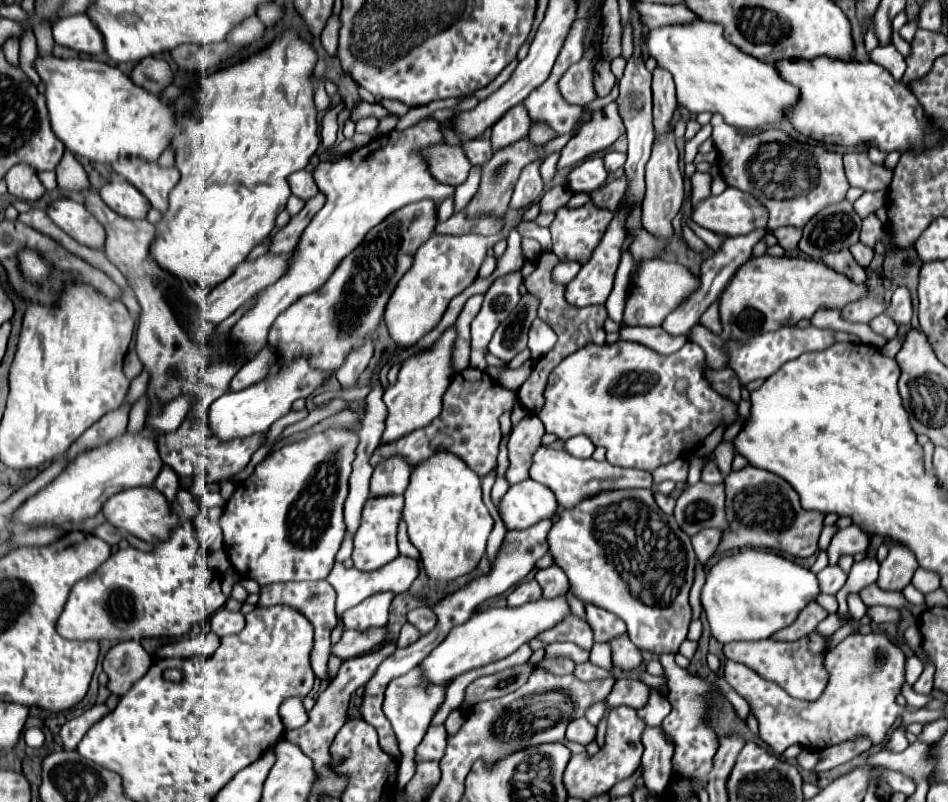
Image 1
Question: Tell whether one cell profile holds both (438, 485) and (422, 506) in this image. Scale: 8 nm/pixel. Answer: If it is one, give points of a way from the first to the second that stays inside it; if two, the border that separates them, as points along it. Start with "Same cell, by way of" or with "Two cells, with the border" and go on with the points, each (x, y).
Same cell, by way of (428, 502)

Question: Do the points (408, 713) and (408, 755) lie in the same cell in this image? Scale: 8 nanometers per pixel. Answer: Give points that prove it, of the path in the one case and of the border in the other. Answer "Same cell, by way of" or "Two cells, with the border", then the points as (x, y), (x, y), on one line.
Same cell, by way of (406, 734)

